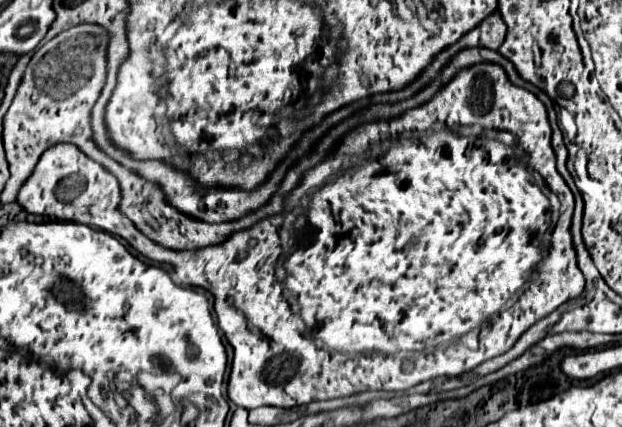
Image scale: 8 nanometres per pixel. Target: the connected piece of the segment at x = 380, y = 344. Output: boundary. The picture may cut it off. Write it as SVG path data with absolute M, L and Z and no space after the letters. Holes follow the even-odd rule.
M477 64L477 66L473 66L473 68L465 68L465 70L461 70L447 86L445 86L445 90L441 90L441 92L437 92L435 94L435 98L431 100L431 102L427 102L427 104L423 104L423 106L419 106L419 108L413 108L413 110L409 110L409 112L405 112L403 116L399 116L399 118L393 118L393 120L387 120L387 122L371 122L371 124L363 124L363 126L359 126L359 128L355 128L353 132L349 132L345 138L343 138L343 142L335 148L335 152L325 160L325 162L321 162L319 166L315 166L313 170L309 170L305 176L303 176L303 182L301 182L301 186L299 188L295 188L295 190L291 191L286 198L285 201L285 212L292 213L293 216L303 215L307 216L308 214L308 206L310 204L311 196L311 208L309 208L309 224L301 230L301 232L295 232L295 230L291 230L291 238L289 238L289 246L287 246L287 252L283 252L283 248L281 248L281 242L279 238L279 231L284 226L284 216L282 214L278 214L275 216L271 216L270 220L263 220L263 222L259 222L259 224L255 224L253 228L249 228L249 230L243 230L243 232L237 232L237 234L233 234L231 236L231 240L227 240L227 242L223 242L223 244L219 244L219 246L211 246L211 248L201 248L201 250L195 250L195 252L175 252L175 250L167 250L167 248L163 248L163 246L159 246L159 244L155 244L155 242L151 242L147 236L143 238L143 234L139 232L139 230L135 230L135 226L133 226L133 222L129 220L129 218L125 218L121 212L119 212L119 200L121 200L121 196L119 196L119 182L115 180L115 176L113 174L109 174L109 172L105 172L97 162L93 162L93 160L89 160L81 150L77 150L73 144L57 144L57 146L51 146L49 150L45 150L45 154L41 154L41 158L39 158L39 162L37 162L37 166L35 166L35 170L33 170L33 174L27 178L27 182L23 182L23 186L19 188L19 194L17 194L17 202L19 202L19 206L25 210L25 212L29 212L29 214L39 214L39 216L55 216L55 218L59 218L59 220L67 220L67 222L79 222L79 224L87 224L87 226L91 226L91 228L99 228L99 230L105 230L105 232L109 232L109 234L115 234L115 236L123 236L123 240L127 240L139 254L143 254L145 258L149 258L149 260L153 260L153 262L161 262L161 264L171 264L173 268L175 268L175 272L177 272L177 276L179 276L179 280L181 280L181 284L187 284L187 286L199 286L199 288L205 288L205 290L209 290L213 296L215 296L215 312L217 312L217 320L219 320L219 328L223 330L223 334L225 334L225 338L229 340L229 344L233 346L233 350L235 350L235 358L233 358L233 364L231 364L231 374L229 374L229 386L227 386L227 392L229 392L229 398L237 404L237 406L241 406L241 408L247 408L247 410L251 410L251 408L259 408L259 406L297 406L297 404L309 404L311 400L325 400L325 398L341 398L341 396L351 396L351 394L355 394L355 392L361 392L361 390L407 390L407 388L411 388L411 386L415 386L415 384L419 384L419 382L423 382L423 380L429 380L429 378L437 378L437 376L459 376L459 374L463 374L463 372L469 372L469 370L473 370L475 366L479 366L481 362L485 362L485 360L489 360L489 358L495 358L495 356L499 356L499 354L503 354L503 352L507 352L515 342L517 342L517 338L525 332L525 328L529 326L529 324L535 324L537 320L541 320L543 316L547 316L549 312L553 312L557 306L561 306L563 302L567 302L567 300L571 300L571 298L575 298L575 296L579 296L581 292L583 292L583 288L585 288L585 278L583 278L583 274L579 272L579 268L577 268L577 260L575 260L575 248L573 248L573 242L571 242L571 232L569 232L569 228L571 228L571 216L573 216L573 194L571 194L571 190L567 188L567 184L565 184L565 180L561 178L561 174L557 172L557 168L555 168L555 152L553 152L553 148L551 148L551 126L549 126L549 120L547 120L547 110L545 110L545 106L541 104L541 100L535 96L535 94L531 94L529 90L525 90L525 88L519 88L519 86L515 86L515 84L511 84L511 82L507 82L507 76L505 76L505 72L503 72L503 68L501 66L497 66L497 64ZM437 124L441 124L441 126L447 126L447 128L453 128L453 126L457 126L457 124L461 124L461 126L471 126L471 124L479 124L481 128L495 128L495 130L499 130L499 132L511 132L513 136L515 136L515 142L517 142L517 146L523 150L523 152L527 152L527 156L529 156L529 160L527 160L527 166L531 168L531 170L535 170L535 172L539 172L541 176L543 176L543 180L545 180L545 184L547 184L547 188L549 190L553 190L557 196L559 196L559 202L561 202L561 210L559 210L559 220L557 220L557 224L553 226L553 232L551 232L551 246L549 246L549 254L543 258L543 262L541 262L541 254L539 254L539 244L541 244L541 238L543 238L543 234L549 230L549 222L551 222L551 210L549 210L549 200L543 196L543 192L537 188L537 184L535 184L535 180L533 180L533 172L529 170L529 168L525 168L525 166L521 166L519 162L513 162L513 148L511 146L505 146L505 144L501 144L501 142L495 142L495 146L489 146L489 152L485 150L485 146L481 146L481 140L477 140L477 138L465 138L465 136L457 136L453 130L441 130L441 132L427 132L427 134L415 134L415 136L401 136L401 138L397 138L397 140L391 140L389 142L389 150L379 158L379 160L367 160L367 162L363 162L363 164L359 164L359 166L355 166L355 162L359 162L359 158L367 158L367 154L369 154L369 148L371 146L375 146L375 144L379 144L383 138L385 138L385 134L389 136L389 138L395 138L397 134L401 134L401 132L425 132L425 130L431 130L431 128L435 128ZM347 166L355 166L351 172L347 172L345 176L341 176L341 178L335 178L335 176L339 176L339 170L347 170ZM277 260L279 260L279 266L287 272L287 278L285 278L285 288L287 290L291 290L295 296L297 296L297 300L299 300L299 304L301 306L291 306L289 304L289 300L283 296L284 294L284 286L282 280L279 280L277 276L275 276L275 268L277 268ZM527 282L527 288L523 290L523 294L519 296L519 300L511 306L511 308L507 308L505 310L505 302L509 300L509 298L513 298L521 288L523 288L523 284ZM479 326L483 326L483 330L481 330L481 334L479 334L479 348L477 350L471 350L471 348L467 348L467 346L463 346L457 338L459 336L463 336L463 334L467 334L469 330L473 330L473 328L479 328ZM329 348L333 348L333 350L343 350L343 352L359 352L357 356L353 356L353 358L357 358L357 360L345 360L345 362L339 362L339 360L331 360L331 352L329 352ZM403 350L413 350L415 354L417 354L417 358L415 358L415 368L413 368L413 372L409 372L409 374L405 374L403 370L401 370L401 364L403 364L403 360L397 356L397 352L403 352Z

